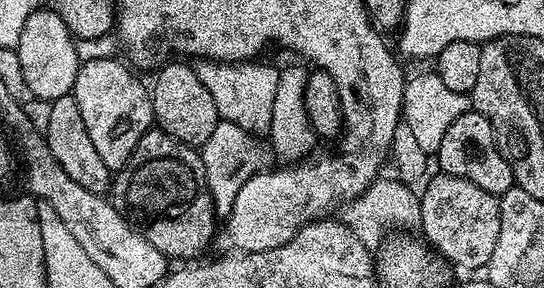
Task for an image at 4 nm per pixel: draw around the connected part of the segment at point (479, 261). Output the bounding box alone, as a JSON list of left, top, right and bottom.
[418,172,502,269]

